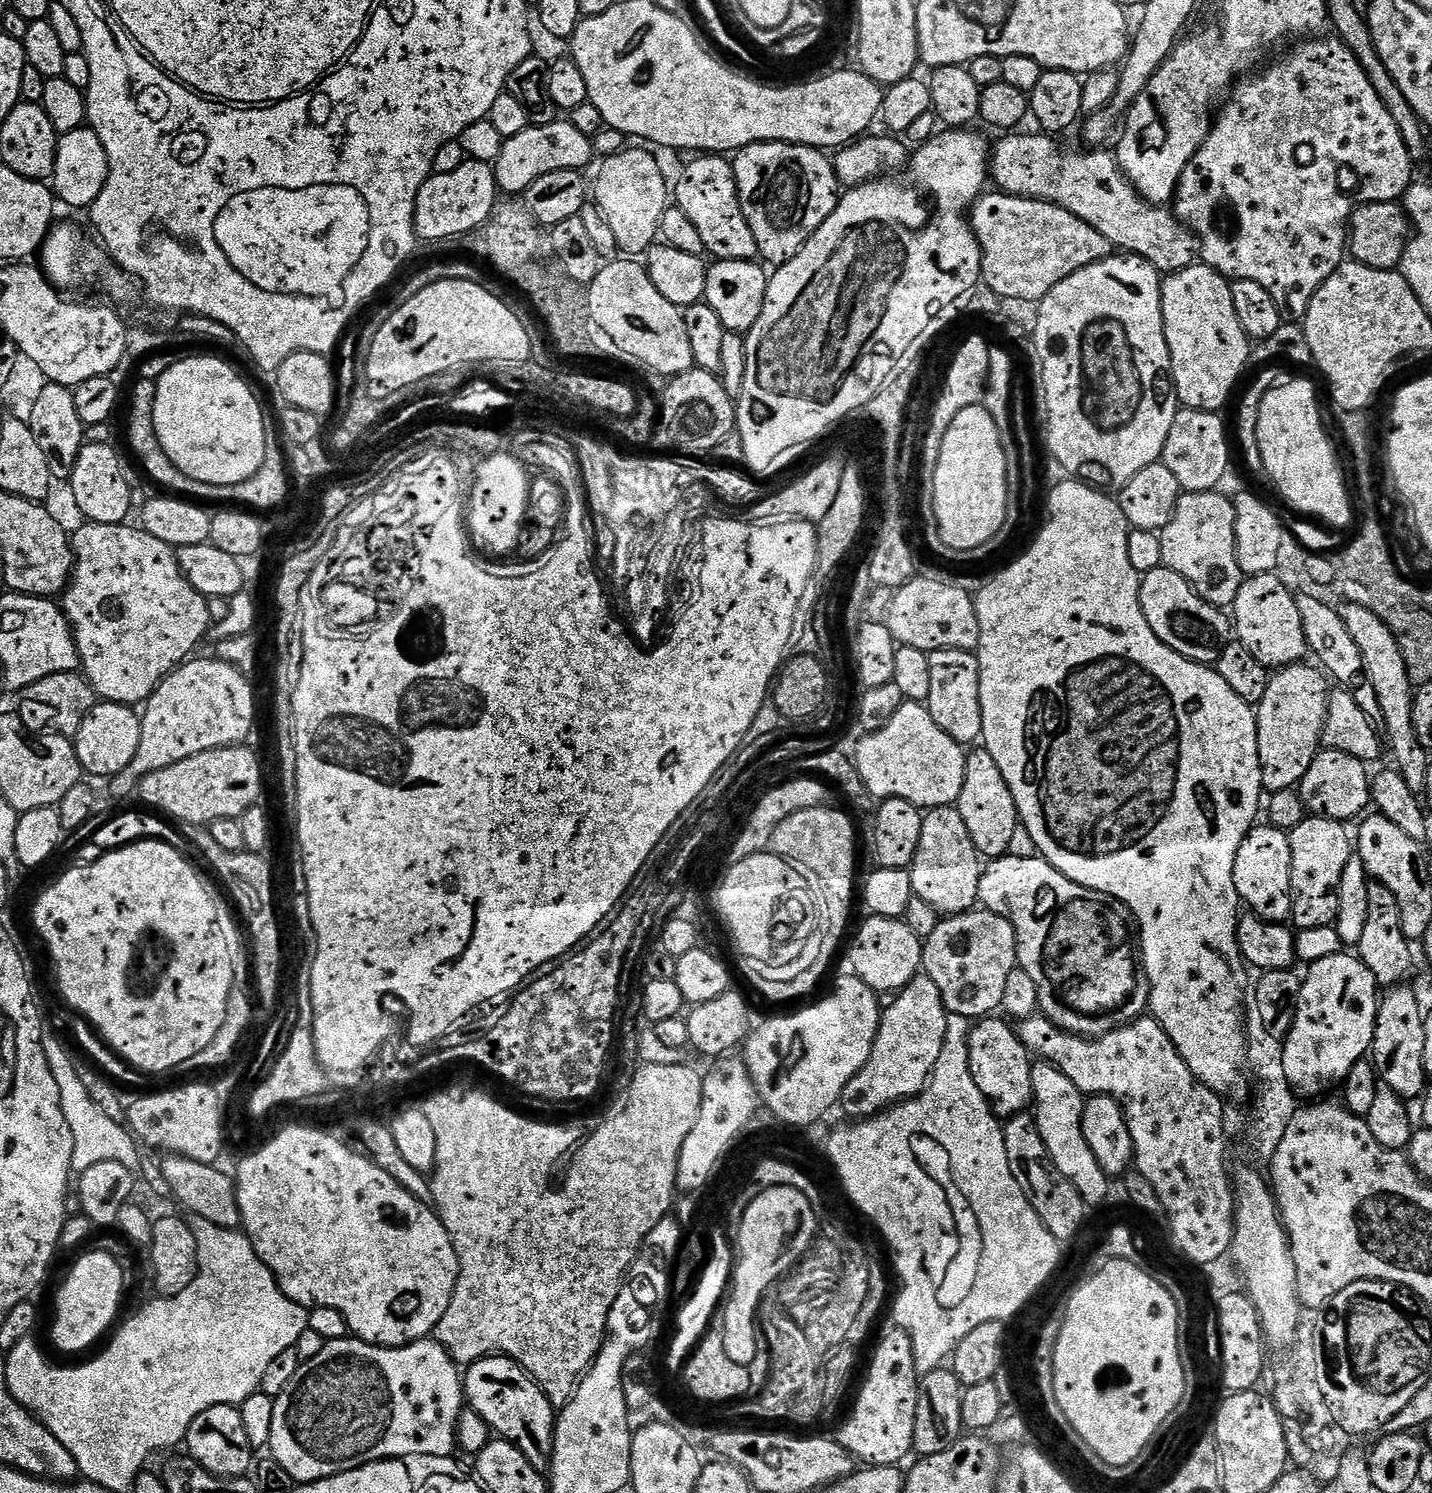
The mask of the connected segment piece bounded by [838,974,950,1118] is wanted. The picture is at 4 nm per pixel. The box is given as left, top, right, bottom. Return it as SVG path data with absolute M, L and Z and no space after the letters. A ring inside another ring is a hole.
M927 974L916 975L905 988L895 993L892 1005L885 1007L880 1013L878 1034L874 1038L874 1046L870 1050L870 1058L850 1082L846 1082L846 1090L842 1090L839 1111L844 1111L850 1118L867 1118L899 1101L909 1100L920 1095L928 1087L934 1066L938 1062L938 1054L942 1054L942 1042L946 1042L946 1022L949 1011L944 1007L942 994L938 994L938 986Z

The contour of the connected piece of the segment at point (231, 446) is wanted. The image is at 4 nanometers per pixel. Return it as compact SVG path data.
M188 356L185 360L177 359L170 366L170 370L166 370L166 374L162 374L156 380L156 397L154 398L154 430L158 434L158 442L162 442L162 450L170 458L170 462L174 462L174 466L178 466L178 470L182 470L182 474L186 474L190 478L194 478L194 482L206 482L210 486L234 486L234 482L246 482L246 478L258 474L258 466L262 466L262 462L266 458L266 417L260 409L260 400L252 393L252 388L227 364L224 360L219 360L216 356Z

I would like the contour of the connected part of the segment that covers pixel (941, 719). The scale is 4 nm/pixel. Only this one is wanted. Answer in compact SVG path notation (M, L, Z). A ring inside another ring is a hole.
M938 650L927 653L930 666L930 692L926 707L930 718L962 746L972 746L983 737L980 701L980 658L966 650Z

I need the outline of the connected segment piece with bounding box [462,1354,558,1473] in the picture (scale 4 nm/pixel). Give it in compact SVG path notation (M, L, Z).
M484 1356L467 1365L462 1379L467 1407L480 1415L497 1437L518 1446L537 1470L547 1473L552 1467L558 1412L524 1367L509 1356Z

